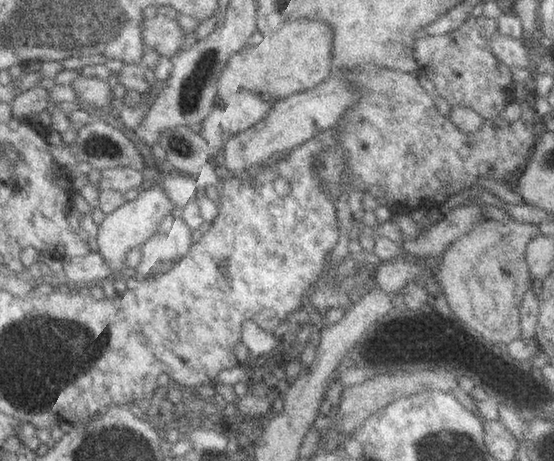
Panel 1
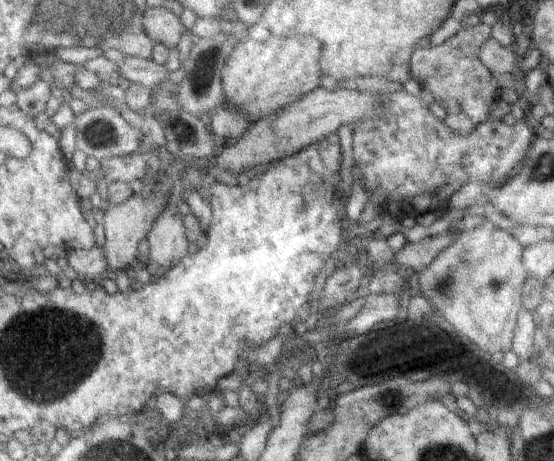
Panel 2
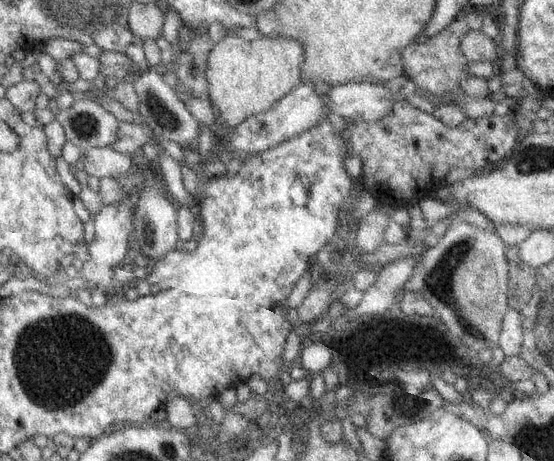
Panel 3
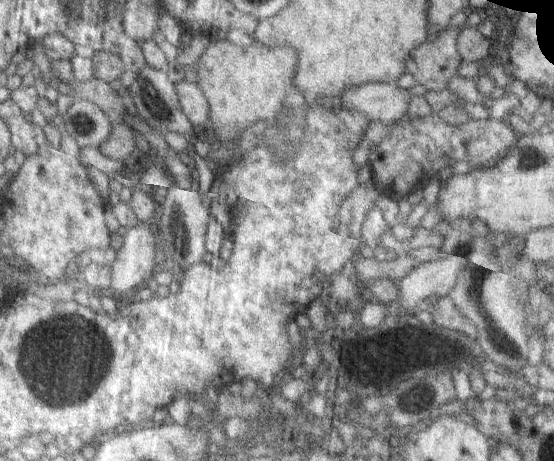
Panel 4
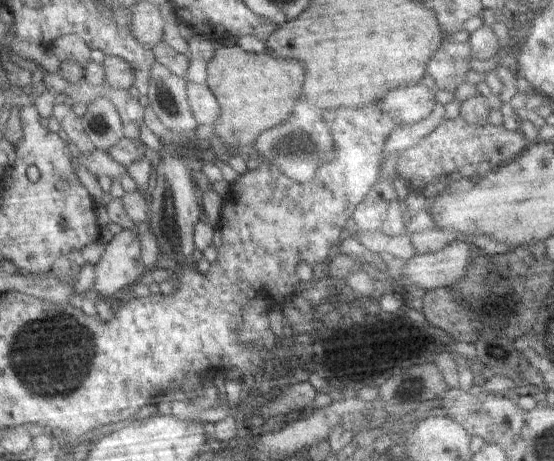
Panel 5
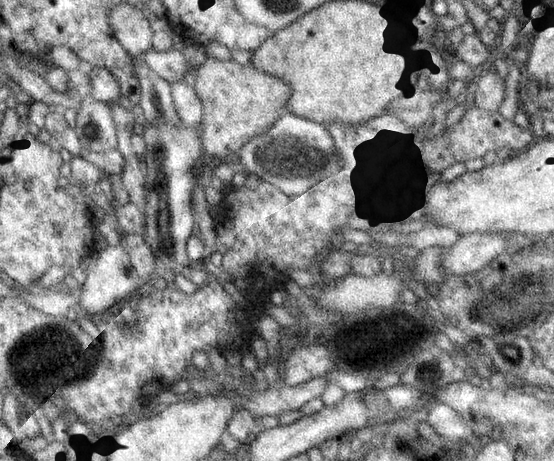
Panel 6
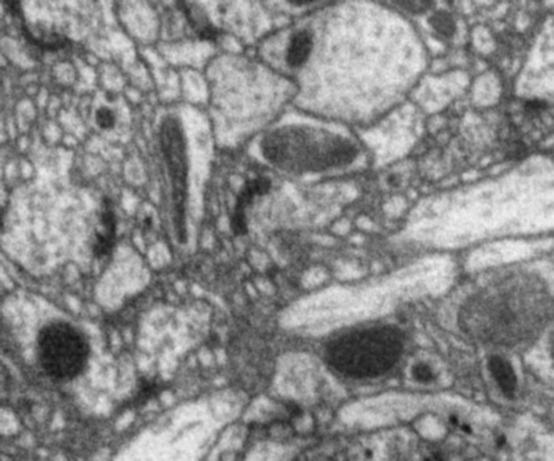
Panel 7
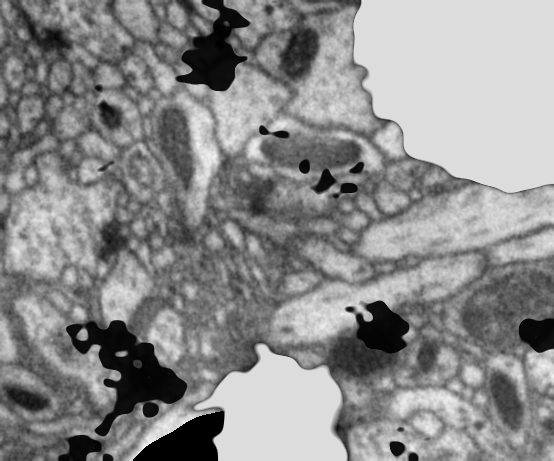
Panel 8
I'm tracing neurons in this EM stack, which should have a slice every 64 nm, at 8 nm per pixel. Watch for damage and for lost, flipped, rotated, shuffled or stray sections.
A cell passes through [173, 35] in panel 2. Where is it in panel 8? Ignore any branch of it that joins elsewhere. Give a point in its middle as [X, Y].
[132, 8]

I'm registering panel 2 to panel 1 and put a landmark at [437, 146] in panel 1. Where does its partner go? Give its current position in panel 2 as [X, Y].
[431, 156]

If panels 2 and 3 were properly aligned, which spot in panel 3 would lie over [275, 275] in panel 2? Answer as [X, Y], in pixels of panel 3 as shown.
[263, 270]

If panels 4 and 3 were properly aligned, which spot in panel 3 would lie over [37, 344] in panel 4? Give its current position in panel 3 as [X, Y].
[35, 345]

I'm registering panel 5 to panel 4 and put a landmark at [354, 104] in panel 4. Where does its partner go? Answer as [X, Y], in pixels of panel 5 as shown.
[368, 108]

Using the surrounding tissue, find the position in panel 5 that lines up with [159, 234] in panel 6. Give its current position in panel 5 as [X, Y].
[170, 225]

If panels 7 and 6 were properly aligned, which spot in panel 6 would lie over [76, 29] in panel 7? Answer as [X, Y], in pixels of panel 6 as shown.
[65, 38]

